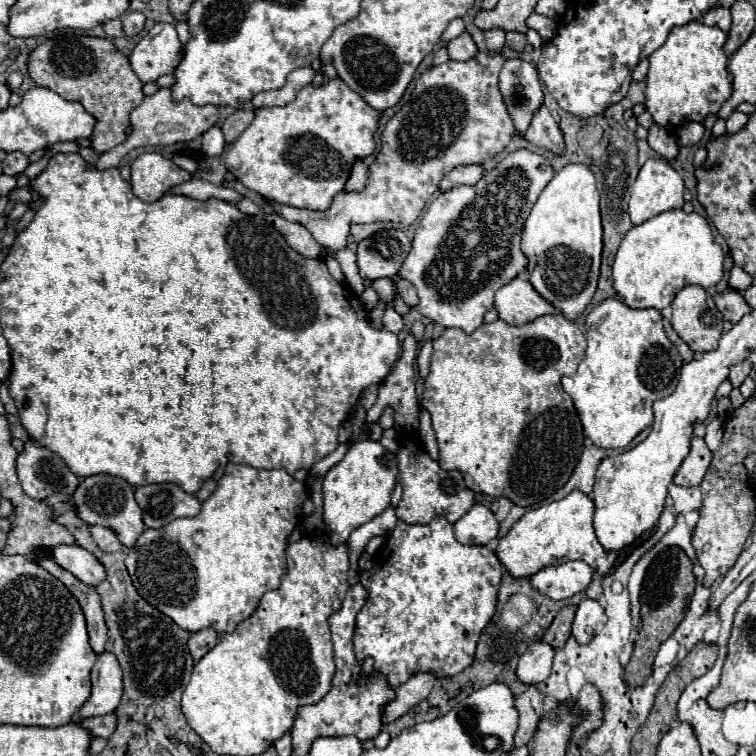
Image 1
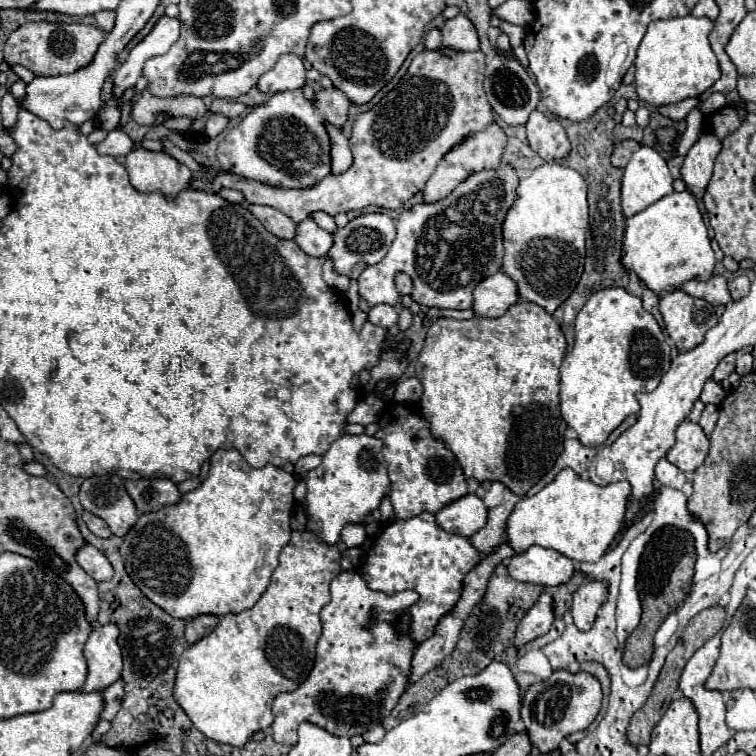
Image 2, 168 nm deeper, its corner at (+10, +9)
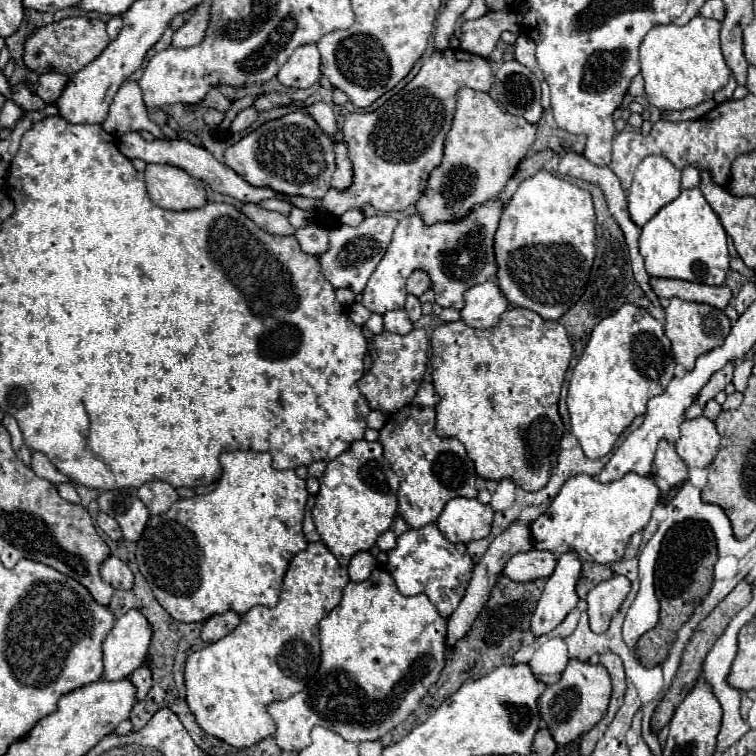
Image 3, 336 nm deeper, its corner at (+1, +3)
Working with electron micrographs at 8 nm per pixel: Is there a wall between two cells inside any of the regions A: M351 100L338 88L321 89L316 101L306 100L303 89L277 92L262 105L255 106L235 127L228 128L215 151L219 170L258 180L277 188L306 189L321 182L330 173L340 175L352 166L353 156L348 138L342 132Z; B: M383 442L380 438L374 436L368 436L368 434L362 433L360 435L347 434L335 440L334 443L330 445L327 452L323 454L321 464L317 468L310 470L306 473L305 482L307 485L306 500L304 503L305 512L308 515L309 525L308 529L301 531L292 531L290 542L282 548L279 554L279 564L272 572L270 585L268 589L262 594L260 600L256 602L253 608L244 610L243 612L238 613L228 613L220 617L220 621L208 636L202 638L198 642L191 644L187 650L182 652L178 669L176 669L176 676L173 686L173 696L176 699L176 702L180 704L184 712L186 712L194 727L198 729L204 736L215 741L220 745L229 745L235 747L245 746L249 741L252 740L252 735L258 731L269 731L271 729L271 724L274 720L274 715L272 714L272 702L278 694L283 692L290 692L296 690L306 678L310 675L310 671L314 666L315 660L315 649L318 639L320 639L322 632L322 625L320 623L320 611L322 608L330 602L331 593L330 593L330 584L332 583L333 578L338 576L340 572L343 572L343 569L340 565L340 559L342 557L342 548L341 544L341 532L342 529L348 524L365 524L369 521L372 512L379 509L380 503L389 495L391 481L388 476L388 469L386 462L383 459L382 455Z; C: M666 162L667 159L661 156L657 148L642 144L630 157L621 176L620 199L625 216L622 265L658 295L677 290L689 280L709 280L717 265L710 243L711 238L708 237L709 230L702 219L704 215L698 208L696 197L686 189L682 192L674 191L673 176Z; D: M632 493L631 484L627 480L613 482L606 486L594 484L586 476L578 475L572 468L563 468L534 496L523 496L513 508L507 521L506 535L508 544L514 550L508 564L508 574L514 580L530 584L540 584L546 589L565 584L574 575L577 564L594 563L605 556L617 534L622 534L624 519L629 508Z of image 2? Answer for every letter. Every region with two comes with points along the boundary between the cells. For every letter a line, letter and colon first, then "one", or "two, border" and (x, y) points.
A: two, border (340, 129), (336, 125), (329, 123), (325, 126), (325, 132), (330, 143), (331, 172)
B: two, border (308, 530), (325, 543), (339, 545)
C: two, border (674, 191), (663, 195), (644, 209), (625, 218)
D: two, border (514, 553), (521, 553), (530, 545), (536, 544), (555, 549), (569, 557), (576, 564)

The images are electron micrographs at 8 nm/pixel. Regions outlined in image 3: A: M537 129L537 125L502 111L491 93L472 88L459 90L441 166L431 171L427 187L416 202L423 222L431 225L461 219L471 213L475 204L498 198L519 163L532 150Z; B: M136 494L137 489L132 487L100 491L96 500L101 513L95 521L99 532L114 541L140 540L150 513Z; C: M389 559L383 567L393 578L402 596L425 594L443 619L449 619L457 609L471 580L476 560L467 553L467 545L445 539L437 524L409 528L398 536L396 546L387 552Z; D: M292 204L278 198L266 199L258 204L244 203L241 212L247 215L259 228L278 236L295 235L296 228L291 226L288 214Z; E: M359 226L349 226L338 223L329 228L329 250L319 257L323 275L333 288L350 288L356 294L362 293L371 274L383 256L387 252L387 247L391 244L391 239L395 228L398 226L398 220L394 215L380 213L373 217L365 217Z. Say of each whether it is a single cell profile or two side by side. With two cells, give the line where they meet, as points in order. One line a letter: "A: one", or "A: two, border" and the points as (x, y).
A: one
B: two, border (101, 512), (103, 511), (109, 515), (118, 524), (123, 538)
C: one
D: two, border (257, 205), (264, 209), (284, 213), (287, 216)
E: one

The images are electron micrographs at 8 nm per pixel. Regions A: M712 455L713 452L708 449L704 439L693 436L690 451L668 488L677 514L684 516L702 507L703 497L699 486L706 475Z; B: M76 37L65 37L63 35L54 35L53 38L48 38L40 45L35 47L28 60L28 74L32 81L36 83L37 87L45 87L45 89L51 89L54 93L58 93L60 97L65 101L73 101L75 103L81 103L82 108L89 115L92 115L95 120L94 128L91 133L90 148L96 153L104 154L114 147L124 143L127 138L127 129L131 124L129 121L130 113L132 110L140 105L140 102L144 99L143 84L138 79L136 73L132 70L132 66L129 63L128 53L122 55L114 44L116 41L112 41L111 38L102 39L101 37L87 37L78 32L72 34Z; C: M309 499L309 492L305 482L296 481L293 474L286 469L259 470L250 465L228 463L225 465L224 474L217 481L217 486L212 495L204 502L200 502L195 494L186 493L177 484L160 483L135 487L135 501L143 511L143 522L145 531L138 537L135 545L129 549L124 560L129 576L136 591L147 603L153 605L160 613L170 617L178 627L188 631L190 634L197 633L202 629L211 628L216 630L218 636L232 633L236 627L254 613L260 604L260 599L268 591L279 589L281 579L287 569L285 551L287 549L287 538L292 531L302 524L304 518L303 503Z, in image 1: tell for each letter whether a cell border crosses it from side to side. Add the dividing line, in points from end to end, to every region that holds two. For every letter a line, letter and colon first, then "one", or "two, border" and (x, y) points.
A: two, border (673, 482), (680, 486), (698, 486)
B: one
C: two, border (201, 502), (200, 510), (193, 516), (178, 517), (159, 528), (146, 529)

